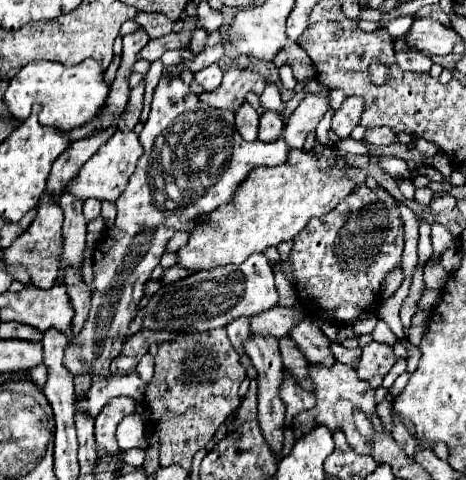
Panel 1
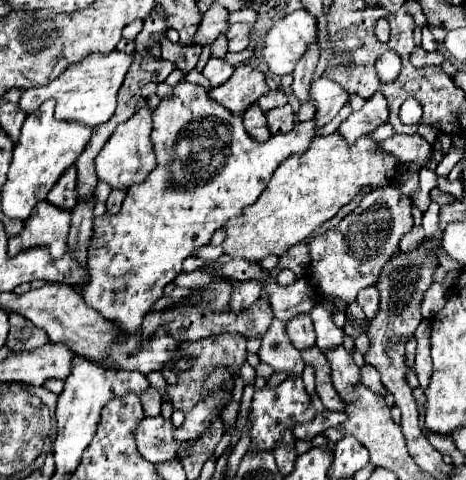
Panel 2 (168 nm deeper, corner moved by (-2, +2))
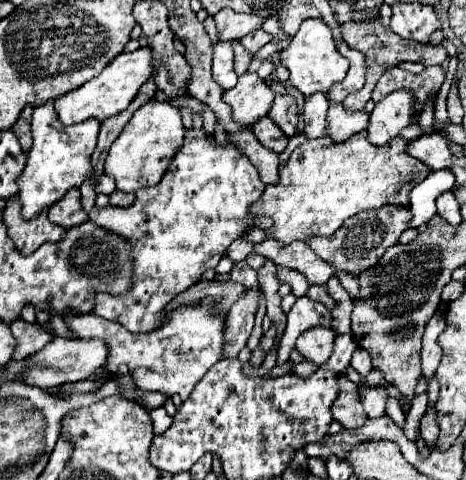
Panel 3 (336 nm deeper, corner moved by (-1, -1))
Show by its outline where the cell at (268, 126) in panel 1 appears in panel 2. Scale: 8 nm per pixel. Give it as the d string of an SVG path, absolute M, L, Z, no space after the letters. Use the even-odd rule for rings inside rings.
M284 105L284 107L278 107L278 109L272 109L266 113L266 121L268 121L268 129L272 135L278 135L278 133L288 133L292 127L294 127L294 109L290 105Z

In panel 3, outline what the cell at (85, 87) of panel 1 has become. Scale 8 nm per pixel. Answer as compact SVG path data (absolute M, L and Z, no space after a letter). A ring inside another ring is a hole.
M139 48L131 54L127 54L127 52L119 54L111 64L107 64L107 68L97 78L89 80L81 88L55 100L55 108L61 116L61 122L63 124L79 124L89 118L97 118L103 122L103 120L123 112L129 106L129 102L135 98L139 88L153 76L155 68L157 66L153 66L153 54L149 48Z

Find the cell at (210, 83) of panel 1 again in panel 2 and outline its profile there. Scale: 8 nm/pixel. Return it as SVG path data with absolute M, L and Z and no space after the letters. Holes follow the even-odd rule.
M212 57L212 59L206 63L206 67L204 67L202 75L210 81L210 85L212 85L212 87L218 87L218 85L222 85L224 81L228 81L228 79L230 79L232 71L234 71L234 67L232 67L232 65L224 63L222 59Z

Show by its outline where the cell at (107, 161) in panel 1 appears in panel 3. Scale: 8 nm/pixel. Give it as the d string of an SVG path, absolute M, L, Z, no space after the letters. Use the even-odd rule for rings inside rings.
M151 100L133 114L123 132L111 144L109 156L105 160L105 174L115 178L117 188L121 192L137 192L141 188L155 186L159 184L163 172L169 168L169 162L181 148L183 138L185 128L181 122L179 108L171 106L169 102Z

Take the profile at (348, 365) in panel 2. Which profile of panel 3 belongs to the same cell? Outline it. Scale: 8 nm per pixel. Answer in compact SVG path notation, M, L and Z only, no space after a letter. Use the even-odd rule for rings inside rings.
M359 386L359 396L361 396L361 404L367 412L369 418L381 418L385 416L387 412L387 390L377 386L377 388L365 388L365 386Z

